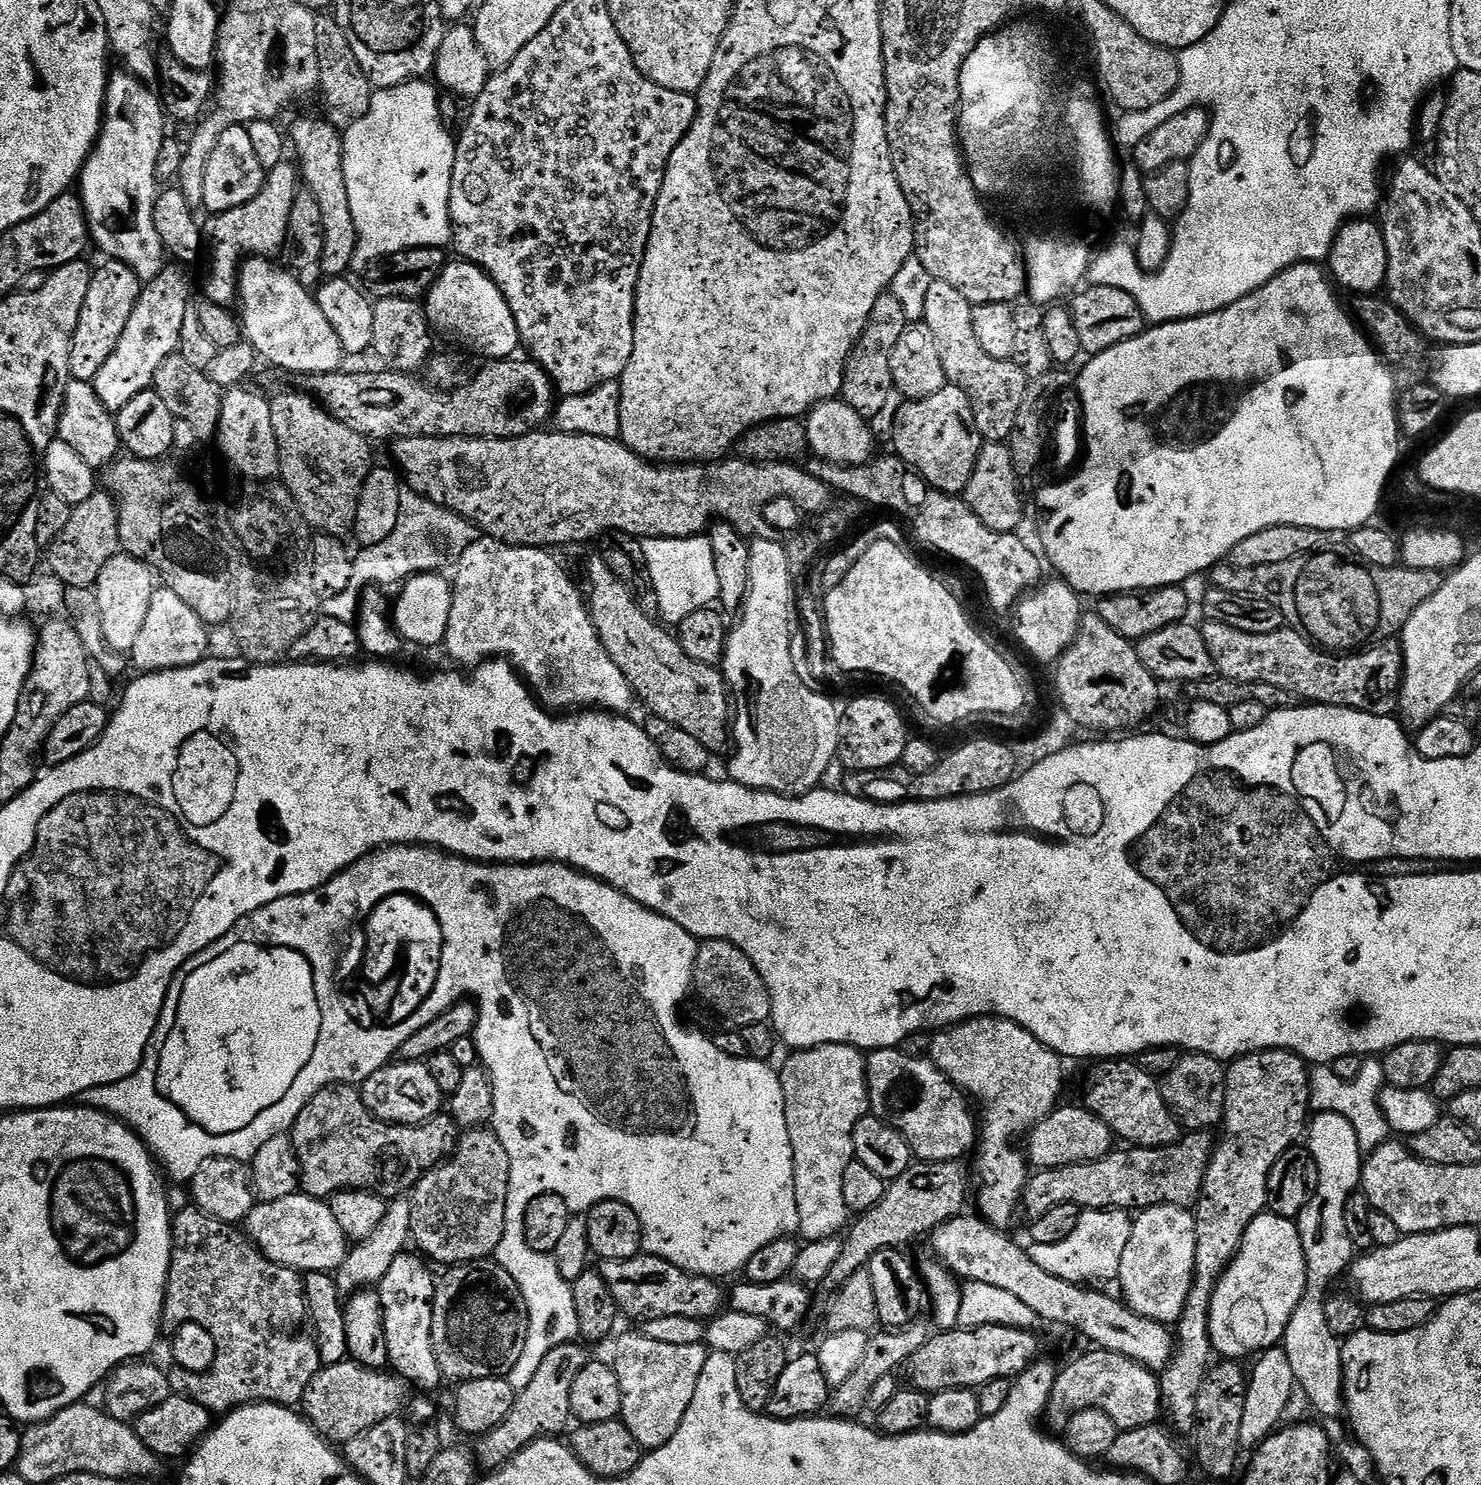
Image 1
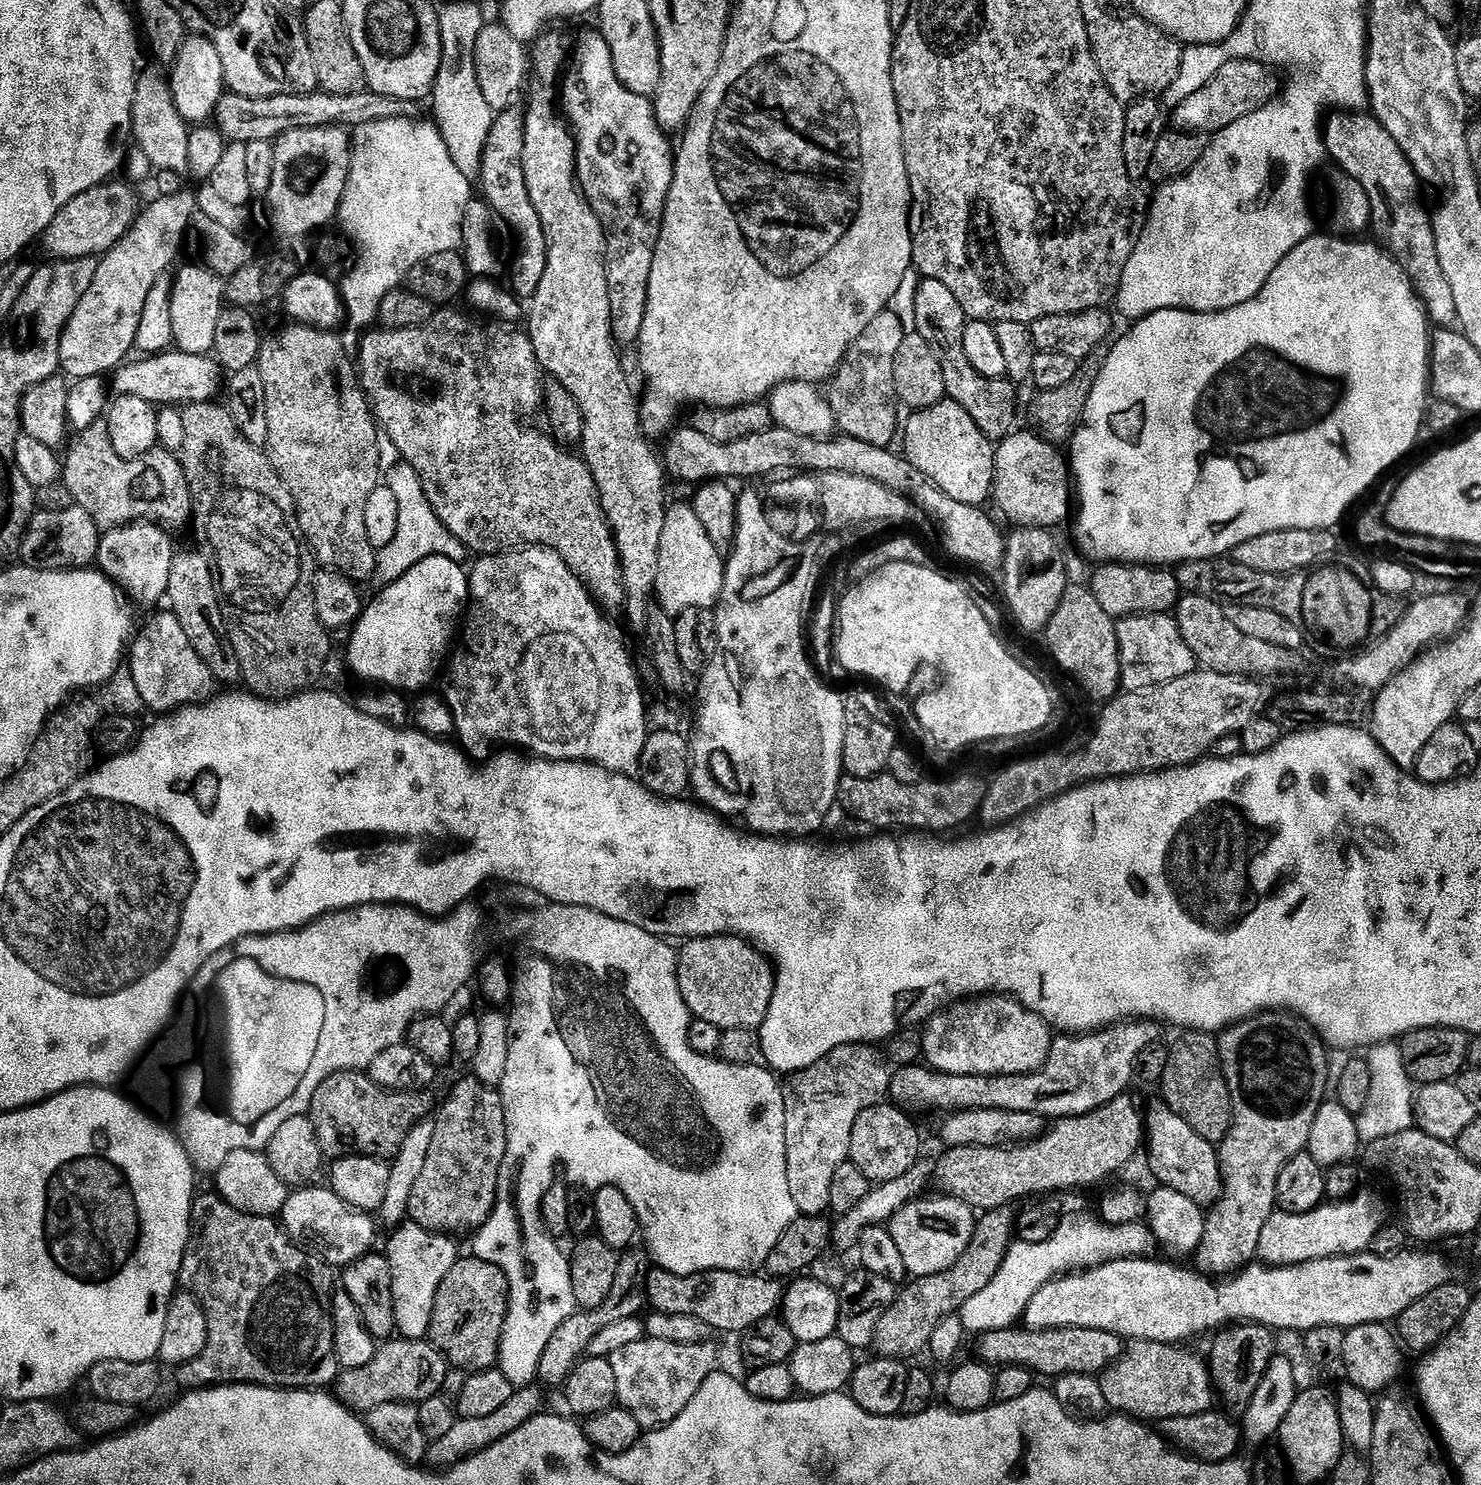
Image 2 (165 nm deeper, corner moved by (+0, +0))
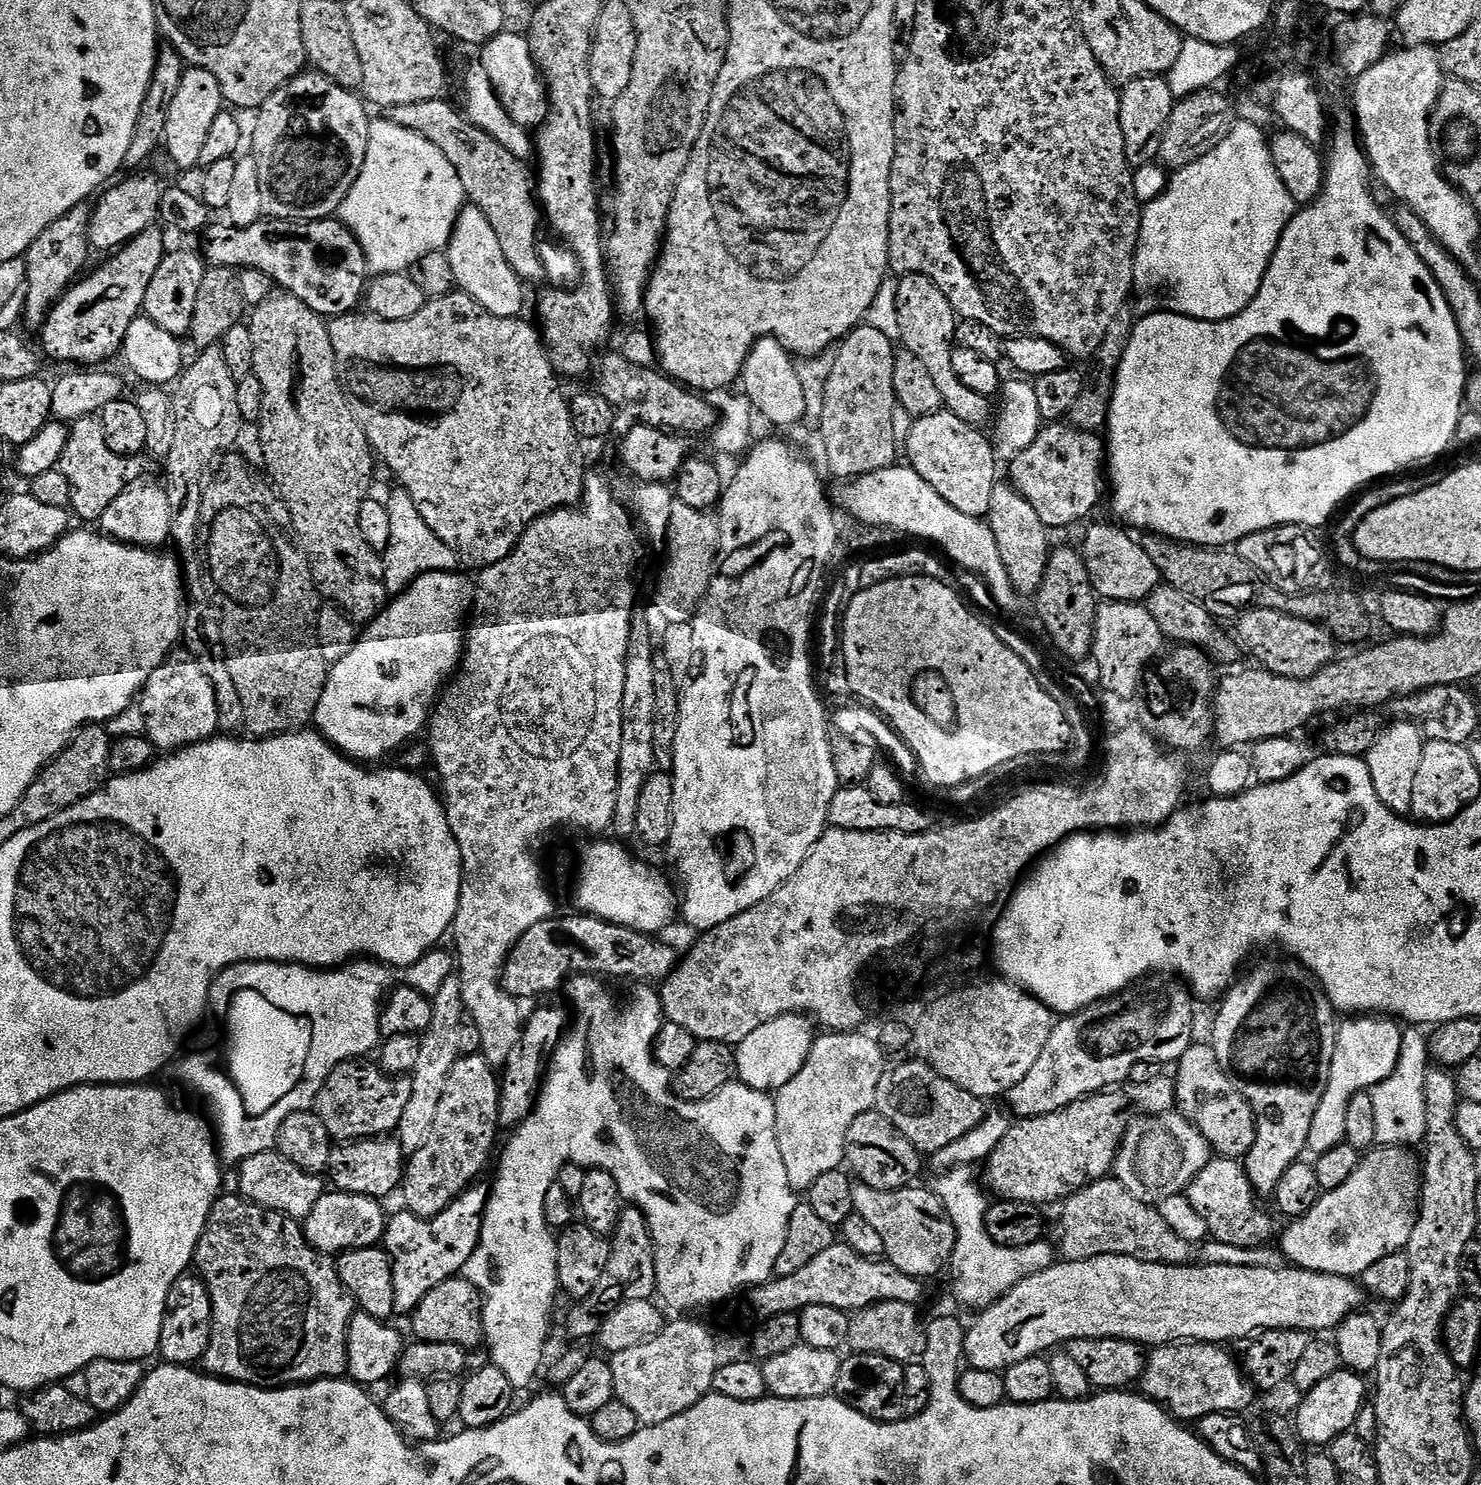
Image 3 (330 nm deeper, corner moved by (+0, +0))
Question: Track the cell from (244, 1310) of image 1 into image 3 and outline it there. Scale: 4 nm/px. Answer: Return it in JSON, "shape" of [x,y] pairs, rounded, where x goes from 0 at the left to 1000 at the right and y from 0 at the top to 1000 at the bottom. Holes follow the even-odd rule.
{"shape":[[[157,804],[157,805],[149,805],[143,810],[143,814],[139,820],[139,826],[136,828],[136,834],[134,834],[131,854],[138,866],[140,867],[142,877],[143,877],[142,906],[139,906],[139,912],[136,916],[137,923],[140,926],[157,932],[169,932],[172,935],[190,935],[209,932],[211,929],[230,928],[234,925],[235,894],[238,890],[238,886],[242,883],[240,876],[235,871],[234,866],[231,866],[225,846],[215,842],[205,833],[203,822],[197,822],[194,819],[190,818],[190,816],[186,816],[182,813],[170,811],[161,804]]]}

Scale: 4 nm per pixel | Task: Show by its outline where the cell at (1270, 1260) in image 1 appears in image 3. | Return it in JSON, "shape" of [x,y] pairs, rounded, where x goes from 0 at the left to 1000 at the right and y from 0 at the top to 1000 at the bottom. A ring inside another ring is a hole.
{"shape":[[[929,772],[926,774],[919,780],[917,788],[914,788],[914,791],[912,791],[910,796],[906,796],[906,799],[900,803],[894,803],[891,808],[888,812],[883,815],[881,819],[873,821],[872,824],[867,830],[867,833],[863,836],[863,840],[866,844],[868,849],[870,852],[876,854],[884,854],[885,857],[892,857],[893,858],[901,858],[901,859],[909,859],[911,861],[918,861],[922,855],[925,855],[925,853],[928,853],[928,850],[936,847],[936,844],[941,844],[942,843],[948,843],[952,836],[952,831],[955,831],[955,826],[956,820],[959,815],[959,799],[960,797],[960,787],[956,781],[953,778],[951,774],[948,772]]]}

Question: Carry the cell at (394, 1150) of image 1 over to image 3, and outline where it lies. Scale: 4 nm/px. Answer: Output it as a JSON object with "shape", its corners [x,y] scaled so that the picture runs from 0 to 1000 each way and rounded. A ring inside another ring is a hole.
{"shape":[[[244,712],[234,714],[228,717],[220,726],[217,734],[215,734],[212,748],[217,753],[217,758],[227,769],[251,768],[267,763],[271,756],[271,749],[277,742],[278,728],[265,726],[257,720],[256,716]]]}

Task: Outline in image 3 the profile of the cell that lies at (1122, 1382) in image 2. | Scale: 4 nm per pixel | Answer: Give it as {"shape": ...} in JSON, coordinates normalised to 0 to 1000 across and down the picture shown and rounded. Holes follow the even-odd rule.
{"shape":[[[810,904],[779,907],[775,910],[775,919],[772,921],[768,935],[774,943],[783,946],[797,958],[809,958],[814,952],[823,951],[840,952],[847,939],[843,927],[837,923],[837,918],[828,907]]]}

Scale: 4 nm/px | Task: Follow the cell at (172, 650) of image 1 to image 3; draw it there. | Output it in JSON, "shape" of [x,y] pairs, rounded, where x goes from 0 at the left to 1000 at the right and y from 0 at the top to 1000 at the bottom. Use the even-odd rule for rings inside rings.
{"shape":[[[117,438],[97,461],[93,475],[98,482],[98,493],[103,504],[113,508],[147,495],[147,475],[145,462],[136,451],[132,443],[126,438]]]}

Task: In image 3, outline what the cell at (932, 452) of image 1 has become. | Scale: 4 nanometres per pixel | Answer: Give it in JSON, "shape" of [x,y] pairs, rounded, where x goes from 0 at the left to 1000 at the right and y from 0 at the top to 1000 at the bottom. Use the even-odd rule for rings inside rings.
{"shape":[[[629,277],[627,280],[619,280],[615,284],[612,301],[614,314],[625,322],[625,325],[628,325],[628,327],[631,327],[644,343],[664,349],[668,341],[668,330],[674,325],[674,309],[668,294],[662,291],[664,290],[661,288],[650,284],[650,281],[643,277]]]}

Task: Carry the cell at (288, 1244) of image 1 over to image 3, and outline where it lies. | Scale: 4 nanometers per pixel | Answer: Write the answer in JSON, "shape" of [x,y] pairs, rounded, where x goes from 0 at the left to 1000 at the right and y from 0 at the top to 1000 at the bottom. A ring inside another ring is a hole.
{"shape":[[[219,802],[212,815],[204,822],[205,833],[219,844],[236,843],[238,840],[250,840],[256,838],[259,834],[261,826],[260,811],[249,805],[242,805],[236,803]]]}

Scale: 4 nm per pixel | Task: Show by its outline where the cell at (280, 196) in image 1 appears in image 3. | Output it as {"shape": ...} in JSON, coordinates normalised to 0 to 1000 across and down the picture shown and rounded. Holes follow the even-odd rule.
{"shape":[[[206,47],[193,55],[172,76],[169,104],[174,110],[178,145],[187,148],[221,148],[226,146],[235,126],[244,114],[248,98],[249,73],[240,61],[228,58],[213,47]]]}

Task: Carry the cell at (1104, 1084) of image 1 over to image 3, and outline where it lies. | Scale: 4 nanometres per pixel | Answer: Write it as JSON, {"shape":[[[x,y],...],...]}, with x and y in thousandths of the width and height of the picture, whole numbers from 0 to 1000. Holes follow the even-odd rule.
{"shape":[[[819,780],[815,785],[806,793],[801,803],[804,812],[812,818],[816,826],[816,833],[822,836],[828,836],[828,839],[839,839],[839,840],[850,840],[856,838],[859,832],[859,822],[851,814],[851,809],[845,800],[844,793],[841,791],[839,783],[837,781]]]}

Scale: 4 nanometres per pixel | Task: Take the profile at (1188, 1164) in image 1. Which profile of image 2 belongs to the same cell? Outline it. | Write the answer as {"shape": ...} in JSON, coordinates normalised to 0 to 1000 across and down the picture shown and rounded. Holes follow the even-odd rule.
{"shape":[[[683,812],[666,814],[660,821],[652,844],[650,844],[650,847],[647,847],[647,850],[644,850],[641,855],[636,858],[619,859],[615,863],[614,867],[608,867],[605,871],[605,875],[596,885],[595,890],[590,896],[588,907],[591,909],[591,912],[598,916],[610,916],[618,910],[625,910],[635,891],[639,886],[646,886],[648,881],[652,879],[655,874],[658,874],[658,871],[671,863],[671,858],[674,858],[677,853],[681,840],[686,832],[687,820],[687,814]]]}

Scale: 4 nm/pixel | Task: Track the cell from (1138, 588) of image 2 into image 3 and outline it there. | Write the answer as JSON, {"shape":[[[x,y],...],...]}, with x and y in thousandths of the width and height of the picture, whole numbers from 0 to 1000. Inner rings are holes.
{"shape":[[[753,352],[737,353],[734,354],[735,356],[732,358],[731,374],[733,384],[736,387],[737,397],[740,398],[741,402],[745,405],[754,404],[758,407],[774,405],[779,397],[783,395],[785,391],[782,381],[779,381],[777,373],[774,373],[772,366],[769,363],[766,364],[764,362],[766,360],[764,358]]]}

